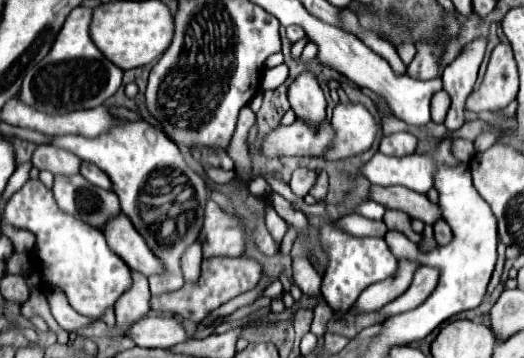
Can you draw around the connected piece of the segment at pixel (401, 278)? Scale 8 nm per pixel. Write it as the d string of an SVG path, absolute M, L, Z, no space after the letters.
M399 260L399 270L393 278L387 278L379 284L371 284L369 288L365 288L361 292L361 296L357 298L355 302L355 310L359 314L365 314L365 312L377 312L381 310L383 304L389 304L391 300L395 300L397 296L401 296L409 284L411 284L411 278L413 278L413 272L419 268L417 262L411 262L411 260Z

